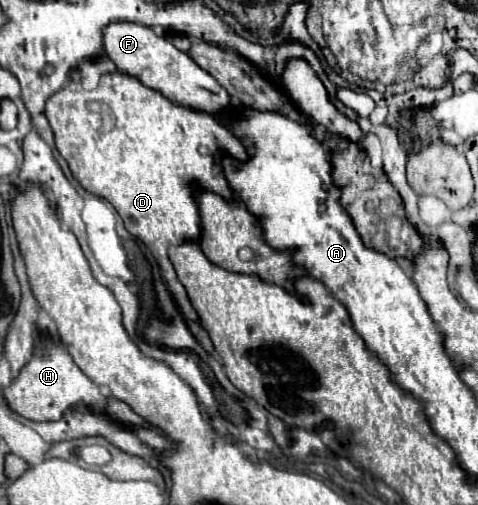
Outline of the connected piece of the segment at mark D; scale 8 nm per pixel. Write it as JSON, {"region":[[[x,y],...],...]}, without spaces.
{"region":[[[120,72],[102,76],[96,90],[84,90],[76,80],[68,82],[46,102],[46,118],[54,130],[56,148],[68,162],[74,178],[82,184],[84,190],[102,196],[118,210],[126,230],[142,240],[154,254],[182,314],[188,320],[198,320],[198,314],[192,308],[184,286],[178,282],[172,262],[168,260],[168,248],[178,246],[180,242],[194,242],[202,234],[198,204],[194,200],[194,186],[202,192],[220,194],[228,202],[234,198],[222,174],[222,158],[224,154],[228,154],[240,162],[246,162],[248,152],[242,142],[218,118],[178,106],[164,98],[158,90],[144,86],[138,78]]]}

